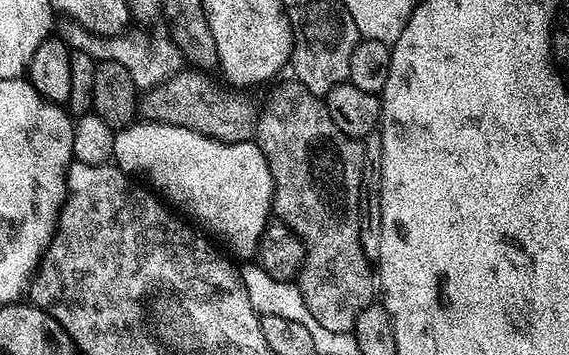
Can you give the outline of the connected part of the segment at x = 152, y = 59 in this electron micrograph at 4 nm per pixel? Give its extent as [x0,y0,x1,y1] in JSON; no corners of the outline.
[59,20,187,92]

